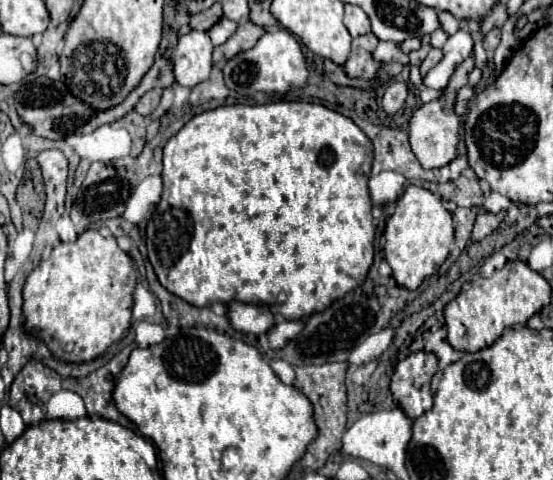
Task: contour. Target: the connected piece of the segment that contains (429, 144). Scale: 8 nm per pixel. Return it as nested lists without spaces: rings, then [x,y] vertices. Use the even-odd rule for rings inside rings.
[[[473,57],[465,59],[452,75],[448,86],[441,97],[437,97],[431,103],[425,103],[421,107],[417,107],[413,111],[413,117],[409,121],[409,141],[411,141],[411,149],[415,153],[415,157],[419,159],[419,163],[425,169],[433,169],[433,167],[443,167],[447,165],[451,159],[455,159],[457,155],[457,141],[459,141],[459,115],[455,113],[453,105],[455,105],[456,92],[463,86],[468,84],[468,75],[473,69]]]

